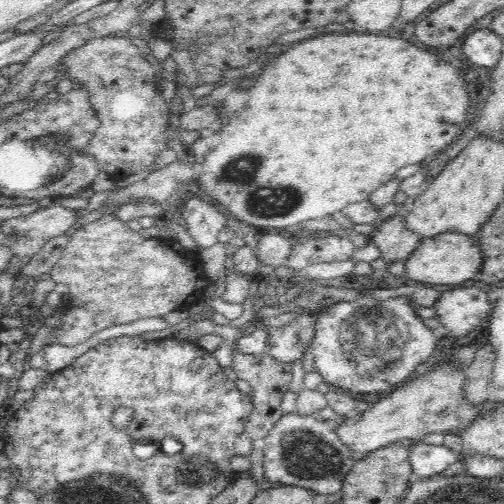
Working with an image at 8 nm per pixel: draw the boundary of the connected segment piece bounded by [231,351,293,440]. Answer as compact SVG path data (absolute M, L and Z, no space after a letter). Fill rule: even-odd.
M233 351L233 361L231 368L237 374L239 379L246 381L252 387L250 399L253 403L252 412L246 421L244 433L252 440L268 436L268 432L280 420L283 415L281 409L281 400L284 394L290 390L292 382L292 365L289 362L280 362L274 357L264 353L244 354L240 351Z

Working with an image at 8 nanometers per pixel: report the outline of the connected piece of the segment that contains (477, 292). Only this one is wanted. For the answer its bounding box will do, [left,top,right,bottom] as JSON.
[434,286,492,336]

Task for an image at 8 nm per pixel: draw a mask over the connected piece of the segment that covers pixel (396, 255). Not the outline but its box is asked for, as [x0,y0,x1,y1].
[369,211,421,264]

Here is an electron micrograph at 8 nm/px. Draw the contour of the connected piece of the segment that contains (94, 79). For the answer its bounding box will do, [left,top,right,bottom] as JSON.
[61,35,170,182]

